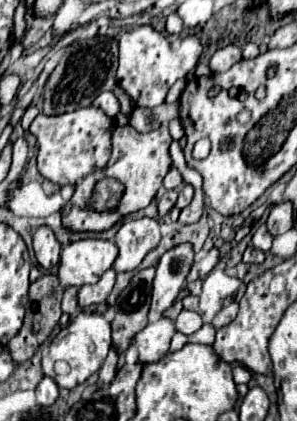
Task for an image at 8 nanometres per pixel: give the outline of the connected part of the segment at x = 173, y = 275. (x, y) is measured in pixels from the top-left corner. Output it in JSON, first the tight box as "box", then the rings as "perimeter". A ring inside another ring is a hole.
{"box":[150,242,194,314],"perimeter":[[[190,242],[176,244],[168,252],[162,254],[156,266],[156,278],[154,278],[154,292],[152,292],[152,306],[150,312],[162,314],[168,310],[174,300],[178,298],[178,292],[184,286],[184,280],[192,268],[194,262],[194,246]]]}

